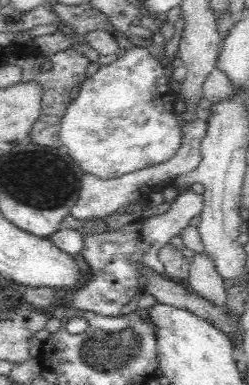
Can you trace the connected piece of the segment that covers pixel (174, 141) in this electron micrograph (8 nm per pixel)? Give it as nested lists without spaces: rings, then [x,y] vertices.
[[[142,46],[125,50],[123,56],[101,66],[80,84],[77,97],[70,101],[63,113],[60,128],[61,144],[79,169],[84,174],[93,174],[105,180],[165,164],[178,155],[182,145],[182,131],[174,114],[176,95],[169,88],[161,62]]]

